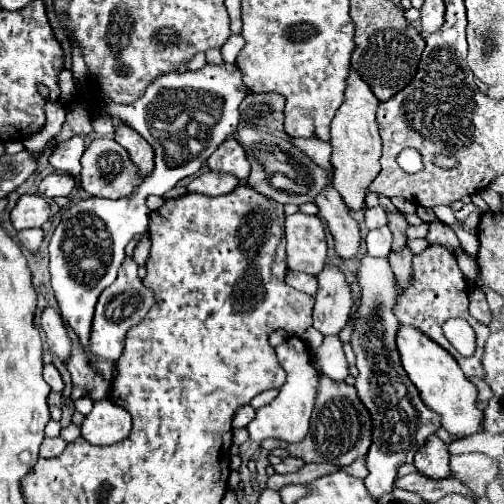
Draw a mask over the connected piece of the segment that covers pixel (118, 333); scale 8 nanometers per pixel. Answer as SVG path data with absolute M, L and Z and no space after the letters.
M127 256L123 266L119 268L119 276L117 280L103 290L103 294L99 296L97 308L95 308L95 318L93 318L93 334L91 334L91 350L95 356L99 358L107 358L107 360L117 360L123 352L123 342L125 342L125 334L127 330L131 330L131 326L137 326L145 316L147 310L151 310L151 306L157 304L155 292L147 286L143 286L143 280L137 274L137 264L133 260L133 256Z

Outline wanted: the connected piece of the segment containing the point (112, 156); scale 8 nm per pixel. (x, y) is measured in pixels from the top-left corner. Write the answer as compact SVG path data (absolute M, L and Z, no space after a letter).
M97 138L89 144L89 148L85 150L83 158L81 158L81 188L97 198L123 198L129 196L135 186L141 182L141 178L137 176L137 168L133 166L133 162L129 160L129 154L123 146L119 146L115 140L111 138Z

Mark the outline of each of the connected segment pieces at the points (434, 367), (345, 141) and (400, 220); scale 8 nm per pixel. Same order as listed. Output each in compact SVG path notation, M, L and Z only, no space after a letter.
M399 326L397 350L399 350L401 364L403 364L409 380L415 384L415 388L421 394L421 400L431 410L435 410L443 416L441 424L451 436L465 438L475 432L481 432L483 412L475 406L477 388L461 372L459 364L447 350L443 350L437 342L431 342L431 338L427 338L427 334L423 334L421 330L415 330L415 326Z
M351 68L351 74L347 78L345 100L331 122L331 164L335 166L333 186L341 194L345 204L353 210L361 210L365 206L365 190L381 170L379 158L383 152L383 142L379 138L379 124L375 114L377 106L379 100L373 96L373 90L359 78L359 72Z
M387 212L389 216L389 228L391 228L391 232L393 232L393 250L401 250L403 246L405 246L405 242L407 242L407 238L405 238L405 230L407 230L407 220L405 220L405 216L401 214L401 212Z

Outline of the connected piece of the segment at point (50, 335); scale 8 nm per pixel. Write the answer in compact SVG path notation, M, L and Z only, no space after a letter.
M47 308L41 316L41 326L45 330L49 350L65 362L71 354L71 338L67 334L67 326L61 314L55 308Z

